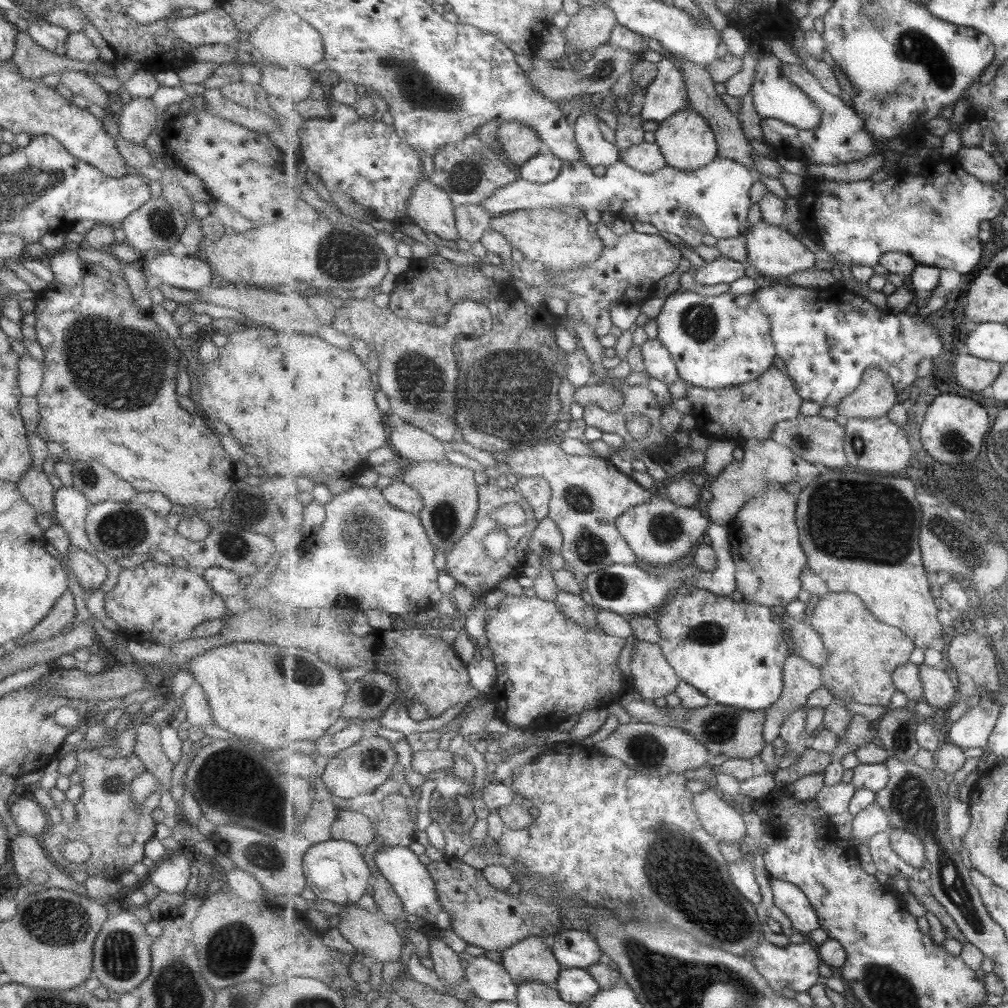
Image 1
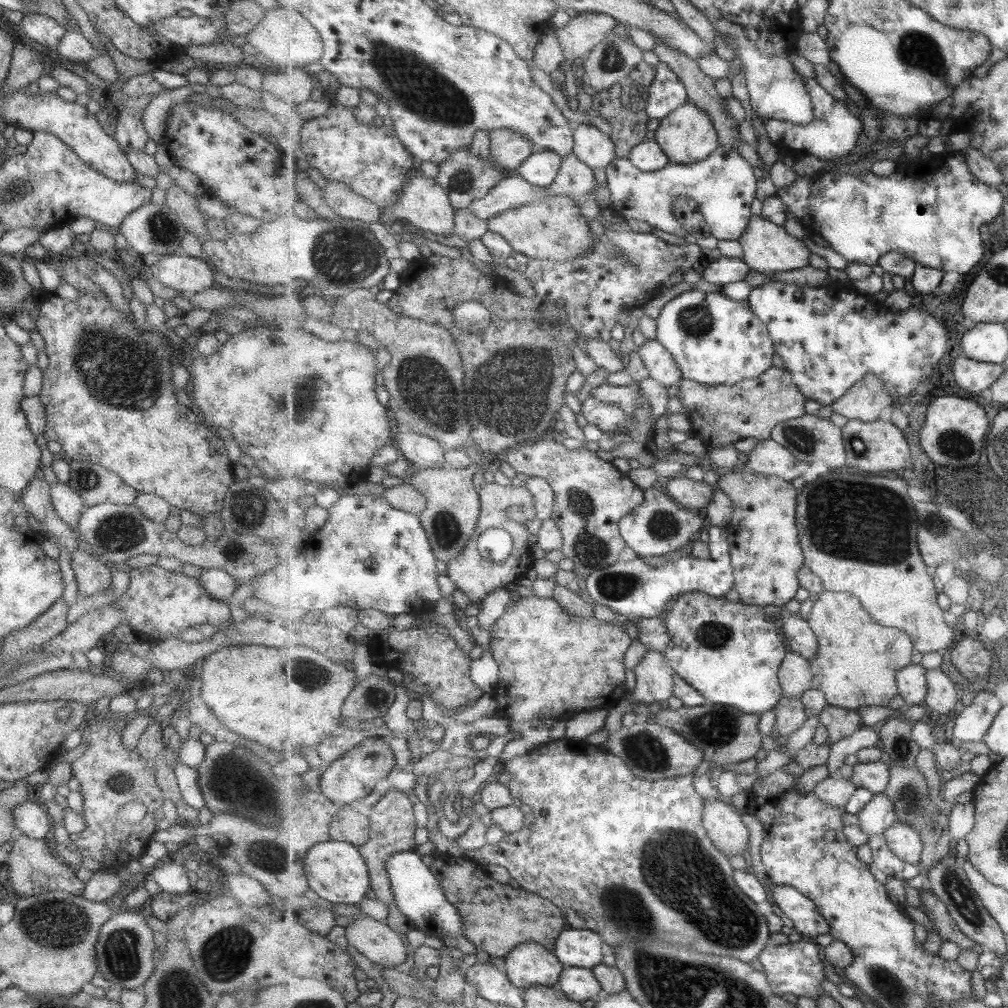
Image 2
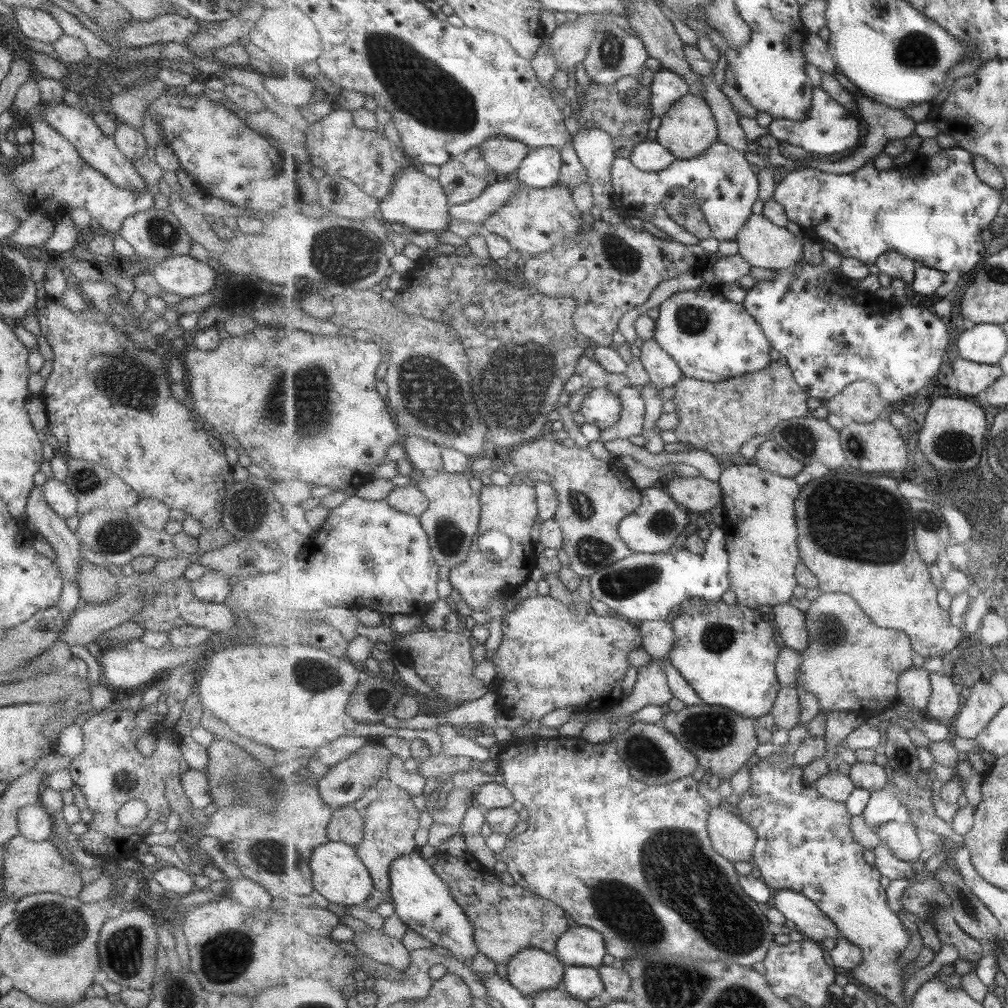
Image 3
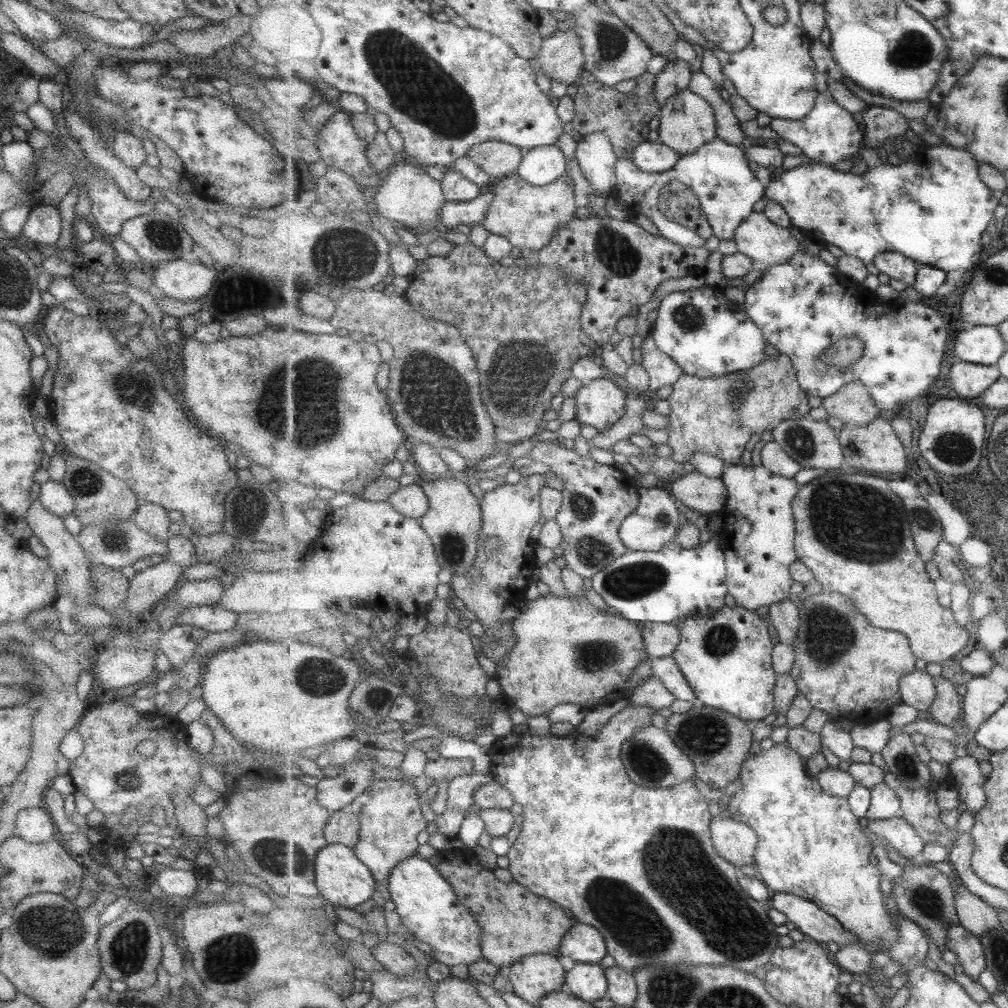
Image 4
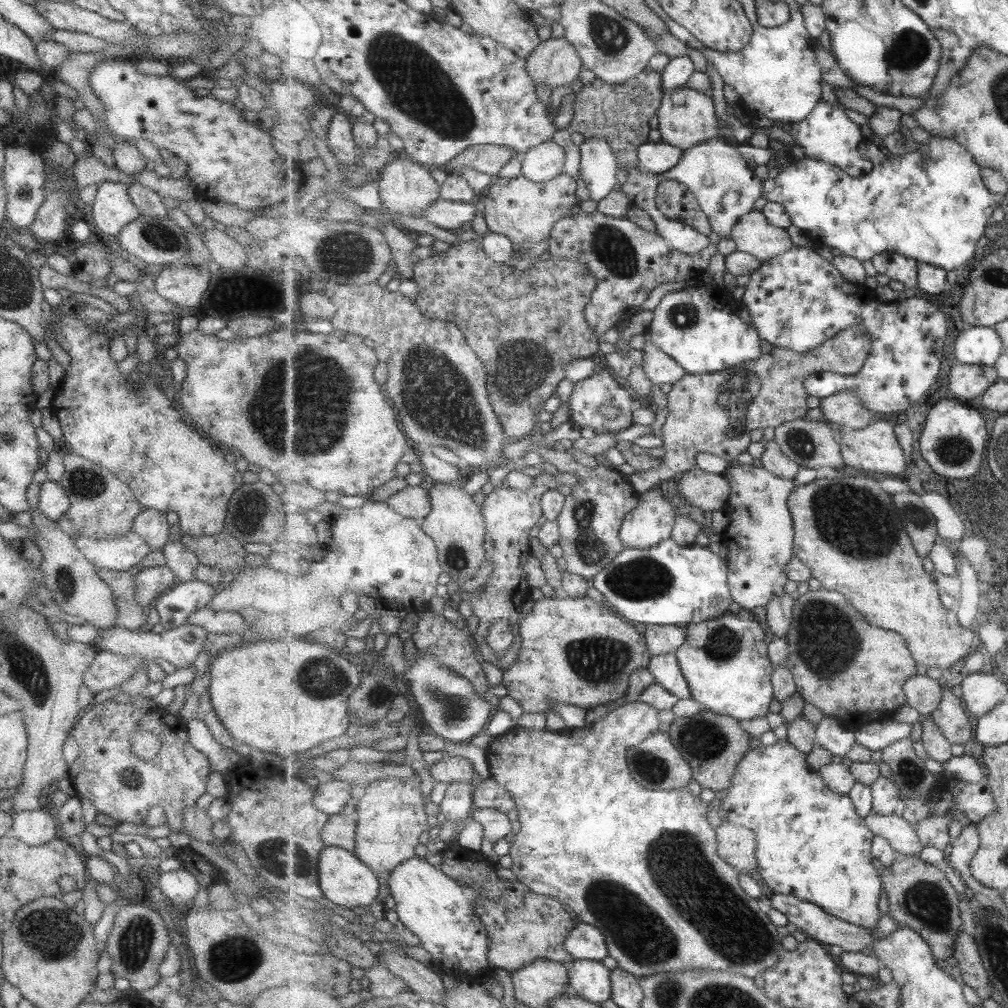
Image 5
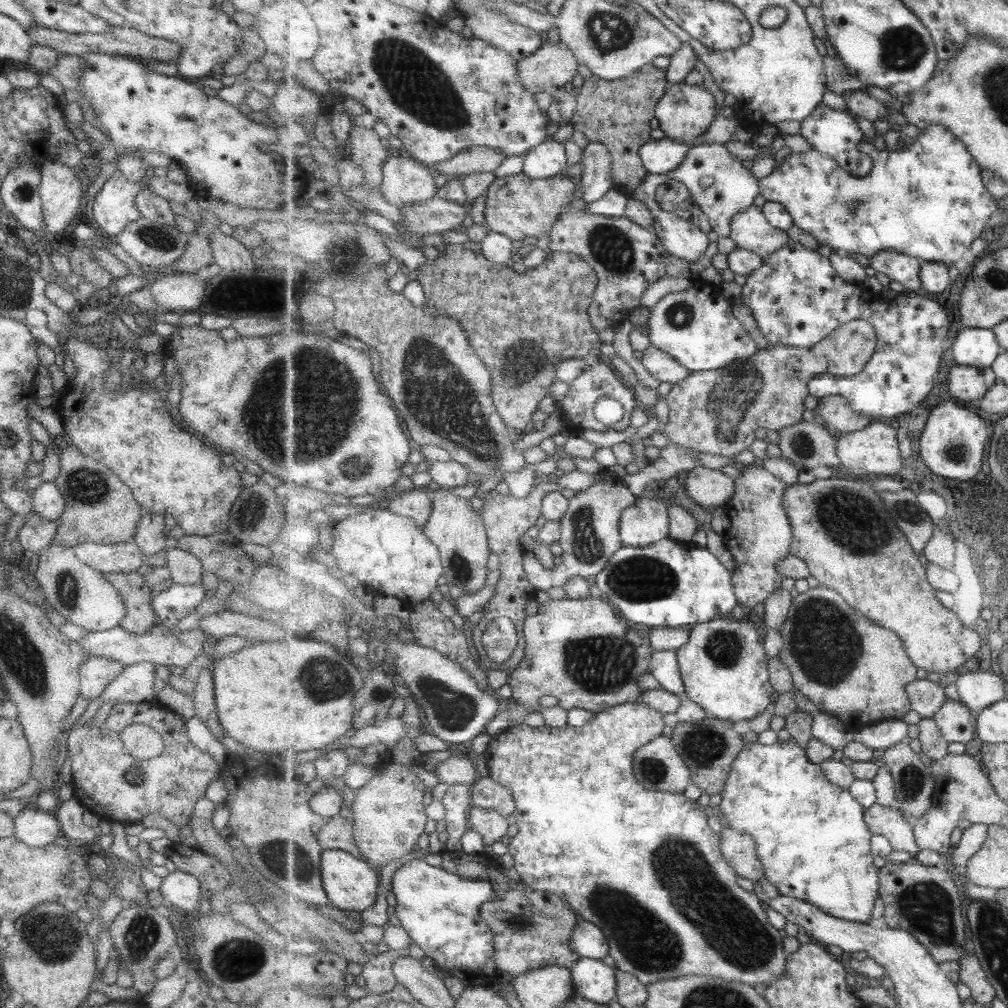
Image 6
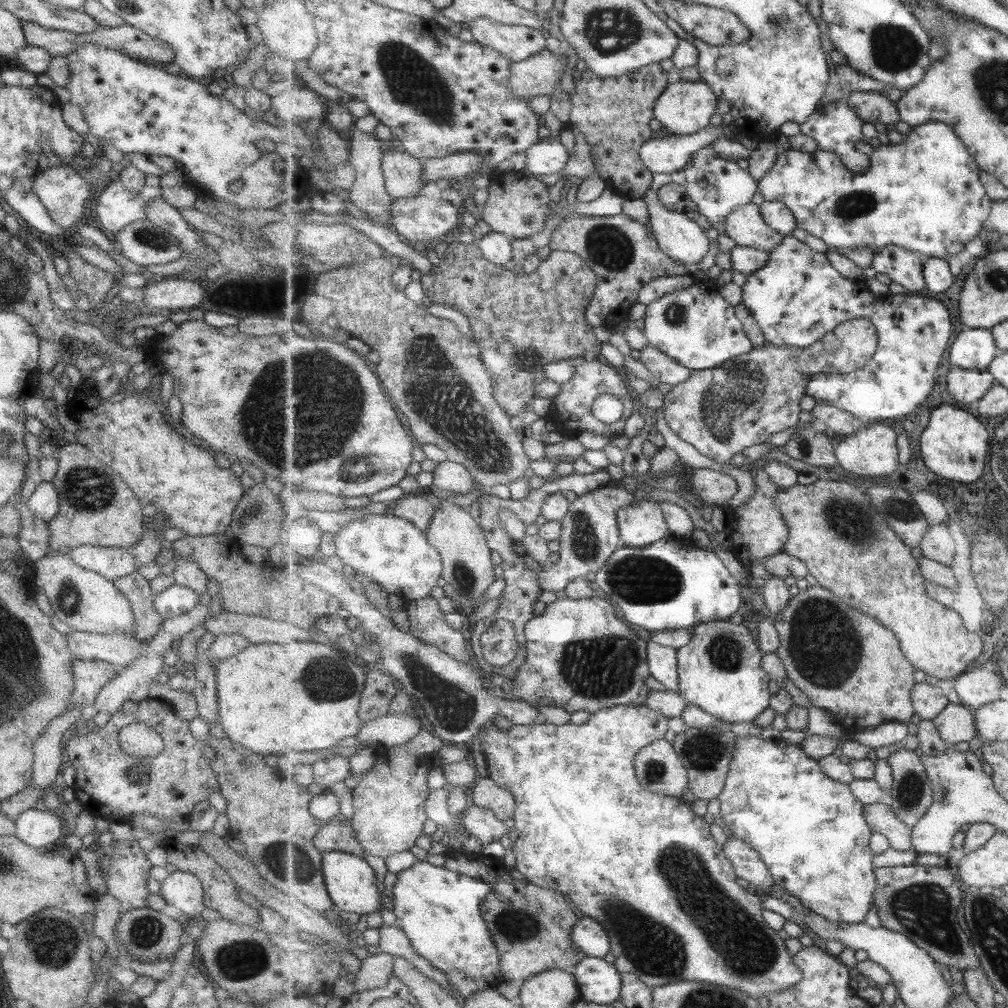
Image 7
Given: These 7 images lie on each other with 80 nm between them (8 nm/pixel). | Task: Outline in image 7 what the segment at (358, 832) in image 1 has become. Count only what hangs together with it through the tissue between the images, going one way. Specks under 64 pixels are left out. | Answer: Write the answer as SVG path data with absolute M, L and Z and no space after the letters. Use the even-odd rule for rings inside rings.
M335 818L329 821L327 825L315 836L315 844L322 852L327 851L345 851L359 857L363 856L365 849L358 841L353 825L353 820Z

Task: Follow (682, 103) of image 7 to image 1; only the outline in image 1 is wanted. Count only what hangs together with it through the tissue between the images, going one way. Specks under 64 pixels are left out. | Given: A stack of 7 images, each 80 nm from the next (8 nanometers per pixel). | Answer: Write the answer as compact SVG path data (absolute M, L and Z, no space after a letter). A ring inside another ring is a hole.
M685 108L664 120L655 131L655 139L665 155L667 165L681 171L699 170L720 156L720 146L712 126L694 108L691 110Z

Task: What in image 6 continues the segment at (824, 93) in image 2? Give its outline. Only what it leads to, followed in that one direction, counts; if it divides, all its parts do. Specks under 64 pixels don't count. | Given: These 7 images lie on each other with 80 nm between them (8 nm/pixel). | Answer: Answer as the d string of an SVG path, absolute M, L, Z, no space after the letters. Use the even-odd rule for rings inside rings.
M819 105L811 116L808 116L800 127L801 135L803 135L811 144L812 148L828 154L837 160L837 163L851 175L857 177L869 176L874 168L874 161L867 153L860 149L860 143L867 139L859 124L854 117L851 117L849 110L839 111L829 108L827 105Z

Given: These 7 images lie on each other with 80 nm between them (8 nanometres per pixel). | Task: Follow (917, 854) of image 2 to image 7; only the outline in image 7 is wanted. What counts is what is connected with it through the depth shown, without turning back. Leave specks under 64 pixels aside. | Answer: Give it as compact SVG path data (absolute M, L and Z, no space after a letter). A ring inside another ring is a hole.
M889 802L864 805L864 813L873 832L887 836L893 849L907 852L913 848L912 828L899 818Z

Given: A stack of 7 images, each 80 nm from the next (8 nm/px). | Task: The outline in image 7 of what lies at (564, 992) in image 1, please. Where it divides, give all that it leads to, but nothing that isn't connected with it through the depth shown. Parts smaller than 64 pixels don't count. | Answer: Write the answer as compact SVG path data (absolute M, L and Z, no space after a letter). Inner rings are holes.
M585 957L572 971L583 1000L602 1005L620 1000L622 973L614 963L605 962L603 958Z

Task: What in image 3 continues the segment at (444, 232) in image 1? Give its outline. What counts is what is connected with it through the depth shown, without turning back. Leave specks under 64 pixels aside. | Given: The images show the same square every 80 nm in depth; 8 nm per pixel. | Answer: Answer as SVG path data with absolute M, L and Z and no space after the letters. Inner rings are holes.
M414 164L403 168L393 185L393 191L379 204L383 221L399 222L407 231L429 231L437 234L447 231L452 224L451 214L449 214L451 203L441 182L425 176L419 166Z

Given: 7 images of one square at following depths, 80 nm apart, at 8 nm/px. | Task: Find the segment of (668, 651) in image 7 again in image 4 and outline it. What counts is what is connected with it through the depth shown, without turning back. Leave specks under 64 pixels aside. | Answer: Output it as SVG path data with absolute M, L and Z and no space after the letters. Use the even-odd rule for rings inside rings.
M673 656L653 659L651 662L652 674L661 678L665 687L679 700L698 703L698 698L690 686L690 683L681 668L677 665L677 660Z

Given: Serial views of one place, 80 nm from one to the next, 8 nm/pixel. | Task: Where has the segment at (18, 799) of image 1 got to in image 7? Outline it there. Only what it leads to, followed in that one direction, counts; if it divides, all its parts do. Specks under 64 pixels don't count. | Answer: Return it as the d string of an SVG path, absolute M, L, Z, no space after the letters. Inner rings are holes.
M31 807L21 812L13 822L14 835L31 848L45 848L64 834L64 823L57 811L43 811Z

